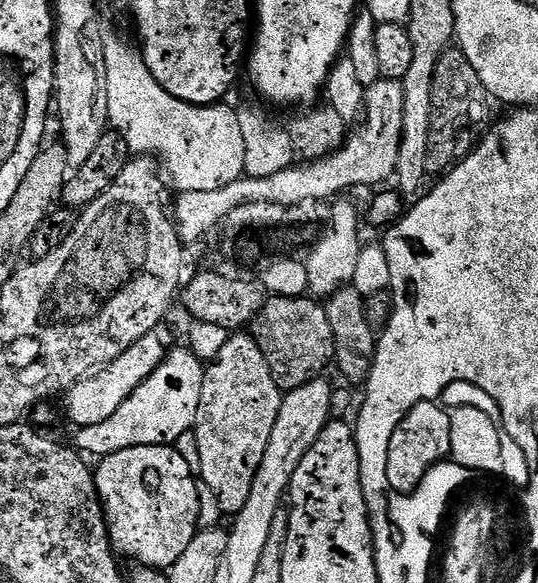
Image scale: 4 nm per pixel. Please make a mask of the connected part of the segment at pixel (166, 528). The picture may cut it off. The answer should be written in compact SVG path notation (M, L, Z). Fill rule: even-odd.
M139 445L106 455L95 467L97 498L105 512L109 541L118 556L126 555L134 564L173 567L199 530L199 479L194 464L190 460L189 464L177 449L173 445Z

